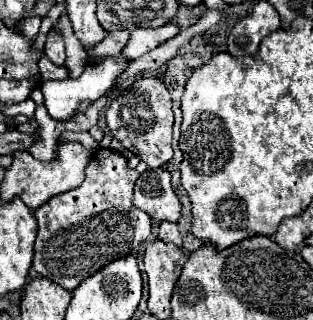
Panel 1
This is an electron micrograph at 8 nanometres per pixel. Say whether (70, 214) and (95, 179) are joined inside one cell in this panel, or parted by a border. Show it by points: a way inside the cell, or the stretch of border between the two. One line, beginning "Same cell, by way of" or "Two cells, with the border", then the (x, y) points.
Same cell, by way of (68, 211), (76, 209)

